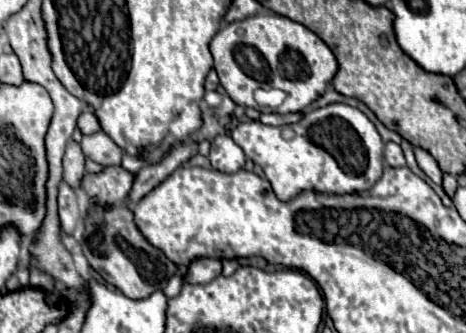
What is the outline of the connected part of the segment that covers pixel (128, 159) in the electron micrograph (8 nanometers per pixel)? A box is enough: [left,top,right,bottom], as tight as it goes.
[121,153,147,173]

